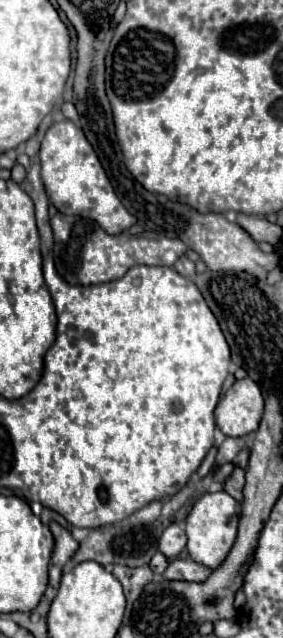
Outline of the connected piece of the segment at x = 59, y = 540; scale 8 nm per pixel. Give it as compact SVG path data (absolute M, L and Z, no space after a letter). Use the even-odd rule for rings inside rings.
M56 521L50 523L50 531L54 535L54 551L52 551L48 575L50 575L50 585L58 589L58 579L62 575L62 569L68 563L68 559L74 555L74 551L78 549L78 541L74 541L70 531L60 527Z

